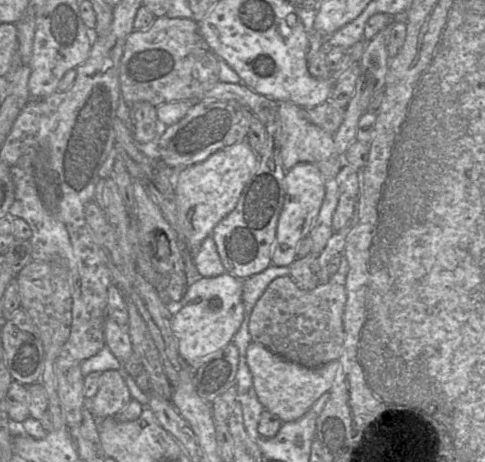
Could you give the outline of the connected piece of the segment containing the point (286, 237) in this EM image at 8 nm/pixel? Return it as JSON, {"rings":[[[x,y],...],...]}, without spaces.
{"rings":[[[300,163],[285,175],[286,199],[278,220],[271,261],[275,266],[289,267],[296,257],[299,241],[309,235],[325,197],[325,185],[317,164]]]}

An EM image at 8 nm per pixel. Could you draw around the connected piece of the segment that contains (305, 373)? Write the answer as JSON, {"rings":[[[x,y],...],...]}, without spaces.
{"rings":[[[254,342],[246,350],[246,362],[258,400],[283,423],[302,417],[323,393],[329,392],[340,368],[338,359],[318,368],[306,368]]]}

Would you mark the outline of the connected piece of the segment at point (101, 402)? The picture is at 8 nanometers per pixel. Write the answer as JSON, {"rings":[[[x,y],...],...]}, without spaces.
{"rings":[[[108,370],[101,373],[98,392],[93,398],[85,400],[85,407],[98,421],[100,421],[120,412],[131,400],[132,396],[129,388],[119,371]]]}

